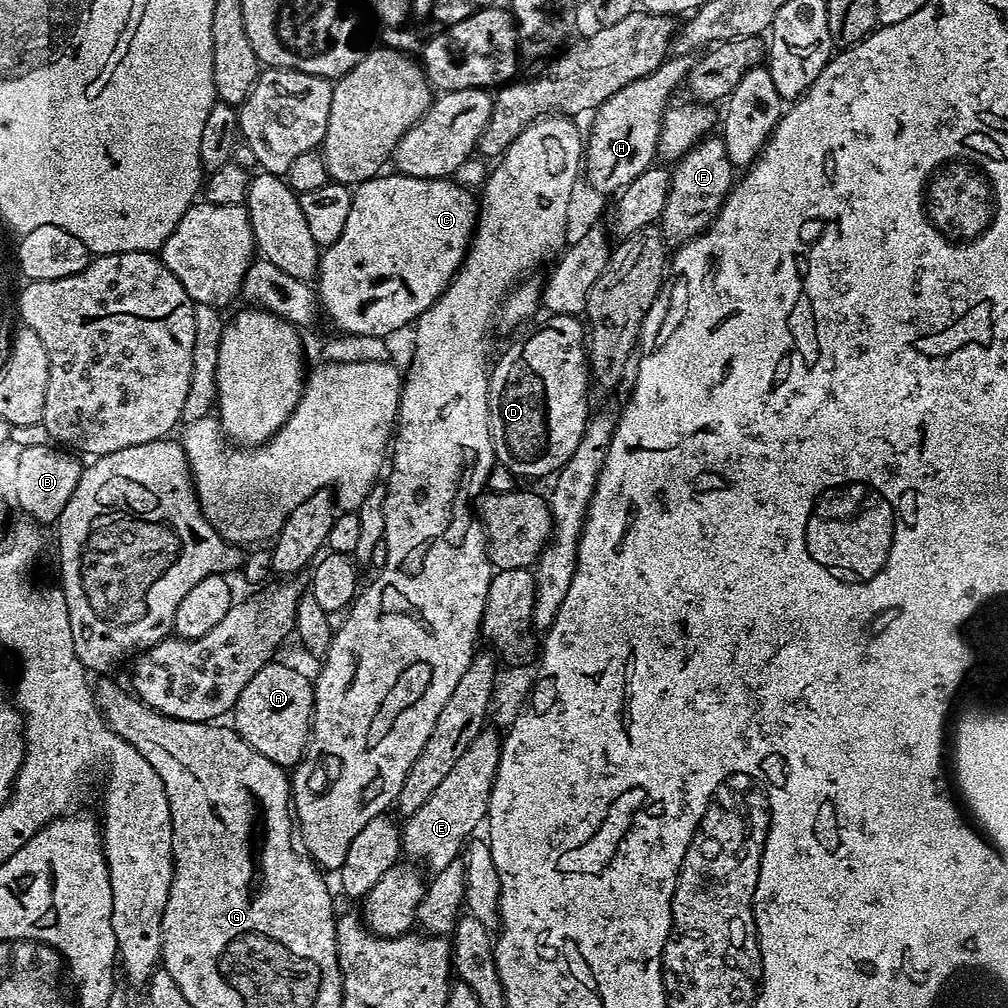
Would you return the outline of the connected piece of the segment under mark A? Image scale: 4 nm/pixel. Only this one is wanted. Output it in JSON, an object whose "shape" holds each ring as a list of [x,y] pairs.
{"shape":[[[269,662],[246,682],[238,702],[230,713],[231,727],[246,743],[254,746],[258,754],[266,754],[270,762],[288,770],[299,764],[302,753],[308,749],[312,735],[313,681],[298,674],[290,666]]]}

